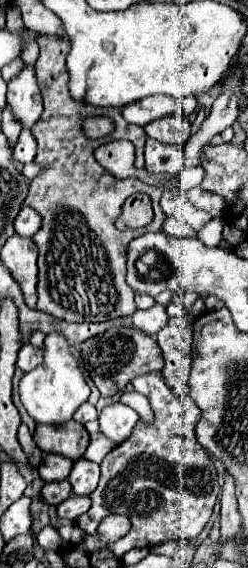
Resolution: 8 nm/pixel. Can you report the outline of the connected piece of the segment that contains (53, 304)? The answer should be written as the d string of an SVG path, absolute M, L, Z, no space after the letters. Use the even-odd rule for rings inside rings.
M43 38L39 42L41 54L35 62L35 78L43 96L43 114L33 126L37 140L35 164L43 170L29 184L27 204L43 218L39 232L33 242L39 246L39 284L37 284L37 310L51 314L65 322L89 322L89 320L113 320L117 316L131 316L135 312L135 292L125 282L125 256L127 246L133 238L151 232L159 232L165 220L159 208L161 190L137 180L119 180L109 174L93 156L95 148L117 138L127 138L135 146L135 166L143 168L143 146L147 134L143 128L125 122L119 110L93 108L83 102L73 102L67 90L69 74L65 68L65 56L69 54L69 42L55 38ZM104 115L113 120L115 130L105 136L91 140L85 136L81 122L87 116ZM145 192L151 196L155 220L139 228L139 232L119 232L115 220L121 214L123 202L135 194Z

